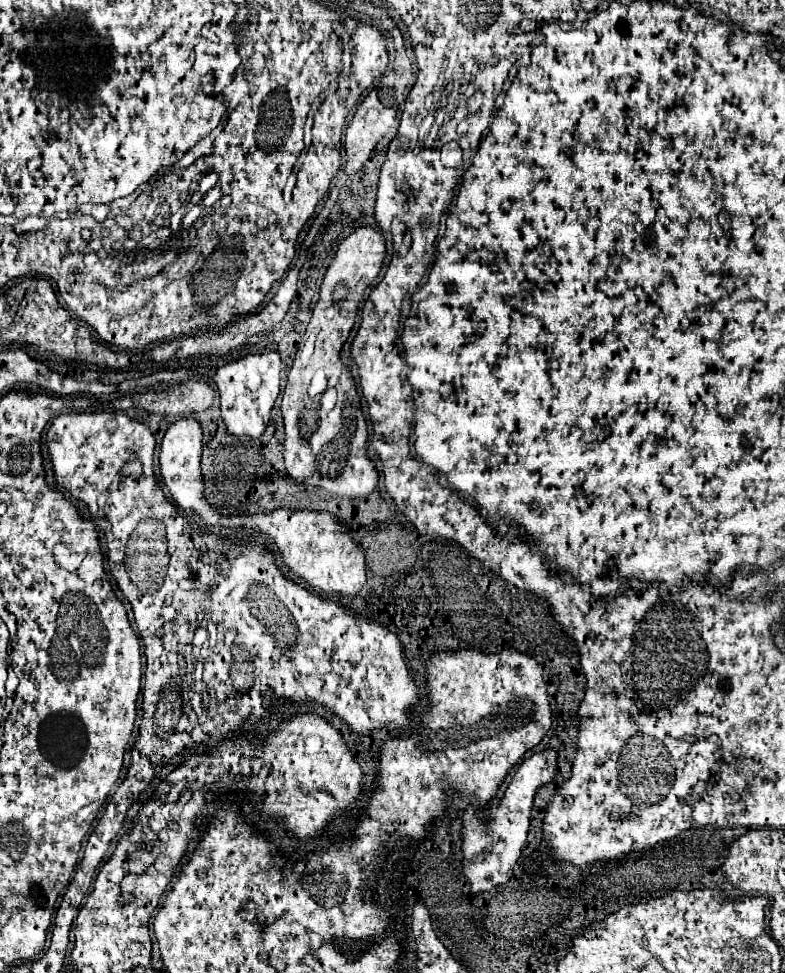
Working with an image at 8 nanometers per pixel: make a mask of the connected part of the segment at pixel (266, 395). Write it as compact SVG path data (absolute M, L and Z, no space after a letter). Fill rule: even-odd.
M277 351L251 353L229 365L221 365L215 369L213 381L221 395L221 417L227 425L229 435L235 437L247 435L251 439L259 439L265 433L271 407L279 395L279 375L281 375L281 359Z

